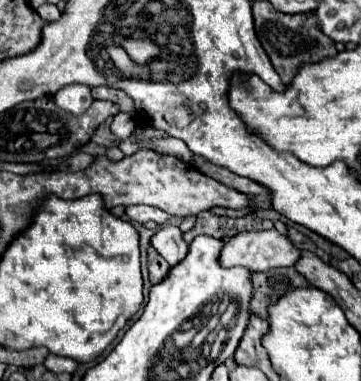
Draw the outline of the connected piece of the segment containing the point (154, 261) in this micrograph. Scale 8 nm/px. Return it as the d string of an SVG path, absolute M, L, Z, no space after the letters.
M151 245L147 247L147 269L149 269L149 281L153 285L159 283L161 279L165 279L167 271L169 271L169 265L165 263L165 259Z

